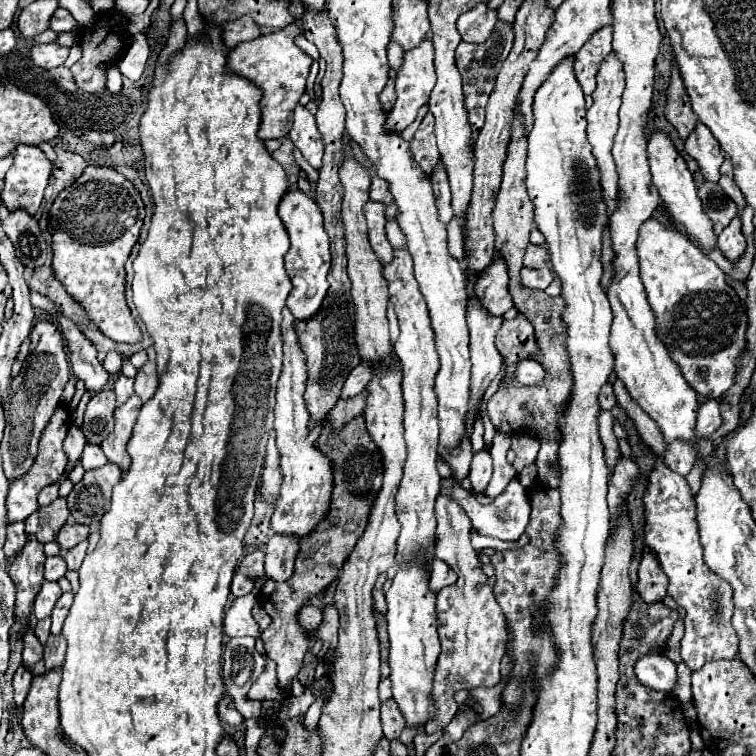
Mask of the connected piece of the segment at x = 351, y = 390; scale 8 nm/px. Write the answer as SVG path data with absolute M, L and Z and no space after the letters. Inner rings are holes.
M360 362L360 364L350 372L350 376L346 378L344 388L342 388L342 398L352 398L352 396L360 394L360 392L366 388L366 384L370 382L370 376L376 376L374 370L370 368L370 364Z

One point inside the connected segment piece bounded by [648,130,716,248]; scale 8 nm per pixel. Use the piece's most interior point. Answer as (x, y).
(670, 175)

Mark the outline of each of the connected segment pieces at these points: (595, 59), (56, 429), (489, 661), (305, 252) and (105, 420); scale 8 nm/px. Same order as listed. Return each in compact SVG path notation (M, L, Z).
M610 26L600 28L574 56L574 74L584 94L592 94L596 88L596 72L602 60L612 50L612 36Z
M58 406L50 424L46 426L46 430L42 432L42 438L40 438L40 452L38 452L38 458L34 462L34 466L30 468L30 472L26 476L22 476L20 480L12 482L10 484L10 494L8 494L8 522L24 522L32 512L36 512L38 508L38 492L54 482L58 482L62 478L62 474L66 472L66 464L68 464L68 458L62 450L62 442L66 438L66 432L68 432L68 426L70 426L70 416L66 412L66 406Z
M438 494L436 498L436 558L450 564L458 574L458 580L442 588L436 594L436 616L438 616L438 634L442 644L442 654L438 658L436 676L434 676L434 700L438 716L426 724L426 732L434 734L444 730L452 716L458 712L454 702L454 692L472 690L478 686L496 686L500 682L500 660L506 652L506 616L494 600L488 578L482 572L482 562L478 552L470 544L470 518L462 512L462 506L450 496Z
M290 190L280 202L278 214L290 234L290 250L286 252L286 272L292 280L292 292L288 294L286 306L298 320L310 320L318 308L322 308L322 300L328 292L328 270L330 270L330 242L322 224L322 212L318 204L300 190Z
M112 390L96 392L90 398L90 402L86 406L84 422L82 422L82 432L88 442L100 444L112 432L114 408L116 408L116 398L114 398Z

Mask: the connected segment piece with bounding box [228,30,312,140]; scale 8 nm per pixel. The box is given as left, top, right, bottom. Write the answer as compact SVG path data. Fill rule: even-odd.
M284 30L264 34L256 40L244 42L244 44L236 46L234 50L230 50L228 70L232 74L240 74L240 76L252 80L254 84L258 84L258 88L264 90L264 96L260 102L262 122L260 122L260 130L258 130L258 136L262 140L288 136L288 132L292 128L294 108L306 90L306 78L308 78L310 66L312 66L312 58L304 50L300 50L294 44L294 40L284 34Z

